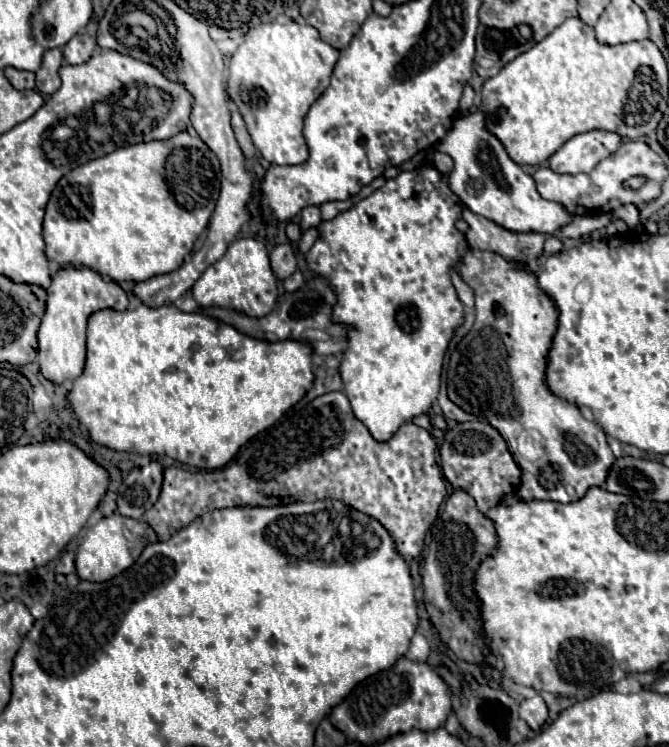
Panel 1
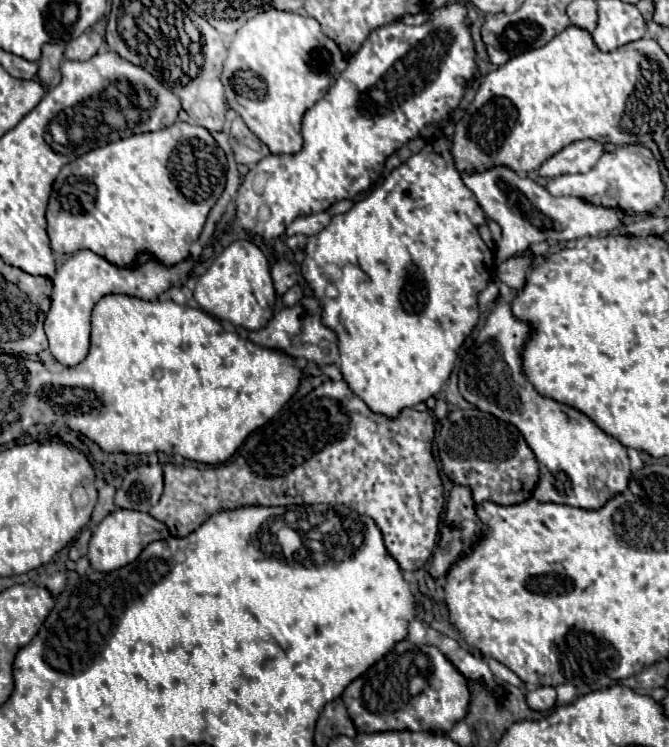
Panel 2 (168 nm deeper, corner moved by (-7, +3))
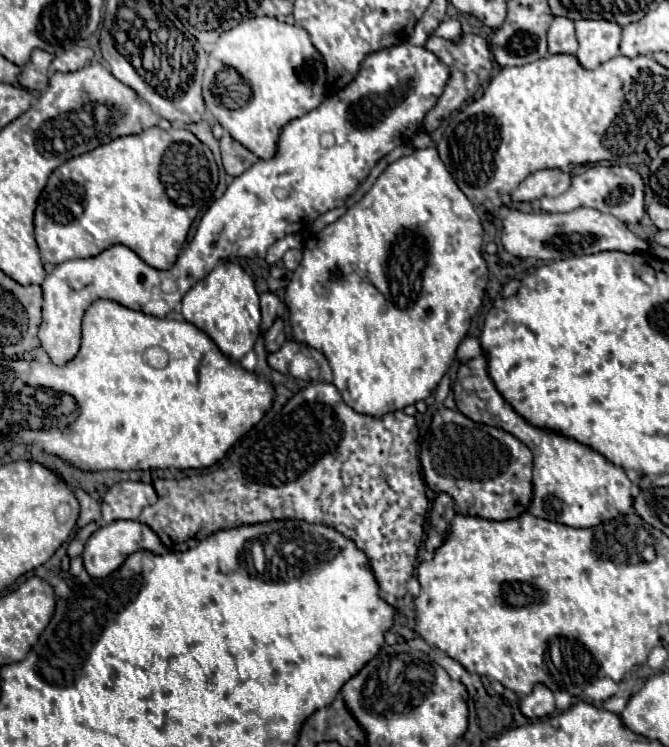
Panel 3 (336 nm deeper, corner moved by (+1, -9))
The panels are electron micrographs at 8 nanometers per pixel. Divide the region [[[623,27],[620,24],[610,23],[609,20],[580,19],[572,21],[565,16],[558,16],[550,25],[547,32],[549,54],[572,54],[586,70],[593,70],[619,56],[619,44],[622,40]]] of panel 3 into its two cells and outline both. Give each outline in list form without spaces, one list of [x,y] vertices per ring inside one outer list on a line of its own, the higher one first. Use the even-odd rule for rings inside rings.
[[[558,16],[547,32],[549,54],[572,54],[578,52],[578,40],[575,31],[575,21],[565,16]]]
[[[580,19],[575,21],[578,40],[576,58],[586,70],[593,70],[619,56],[623,27],[609,20]]]

